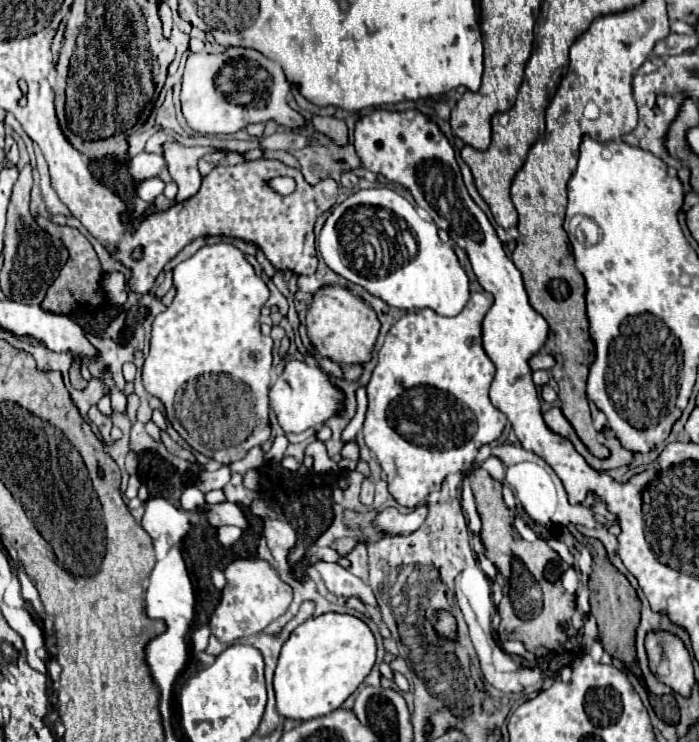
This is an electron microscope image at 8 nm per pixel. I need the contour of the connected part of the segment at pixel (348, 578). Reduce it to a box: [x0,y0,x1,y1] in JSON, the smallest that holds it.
[311,560,379,608]

